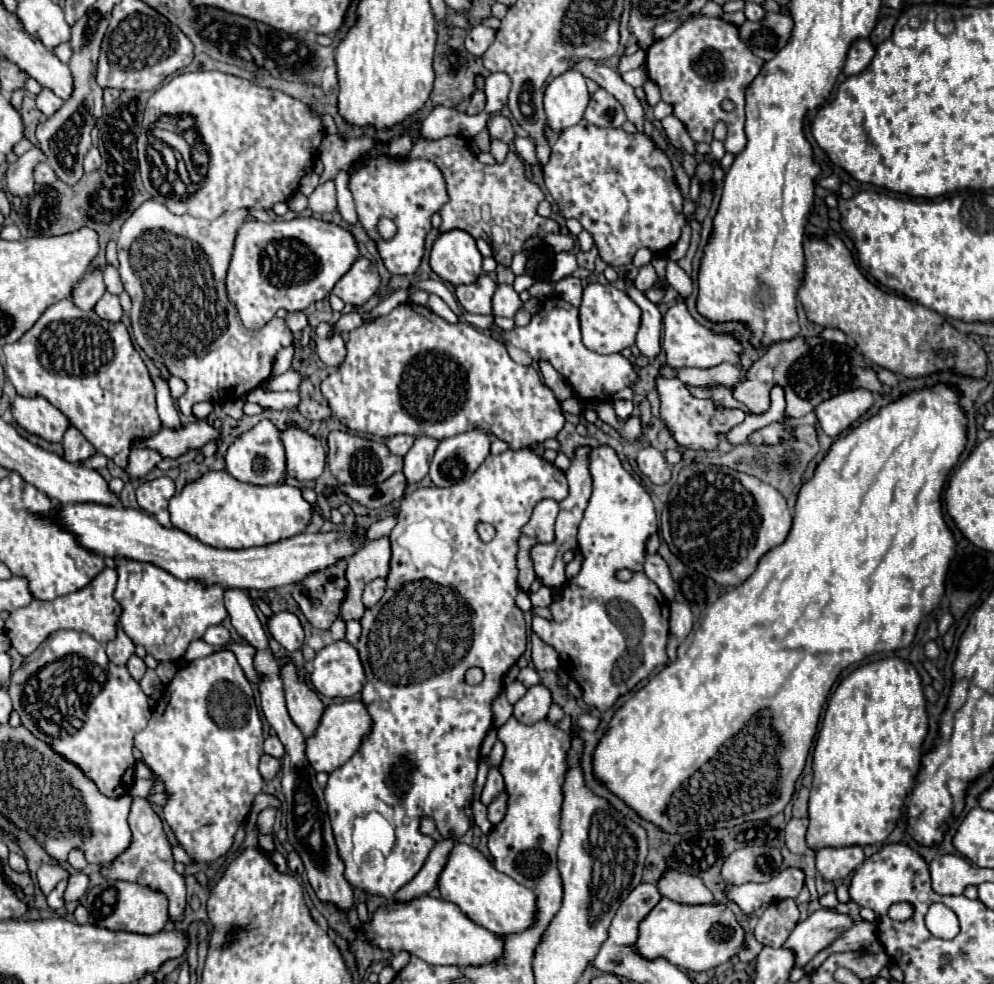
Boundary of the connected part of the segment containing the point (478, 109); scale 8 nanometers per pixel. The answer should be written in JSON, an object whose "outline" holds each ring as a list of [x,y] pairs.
{"outline":[[[478,77],[478,91],[474,93],[474,97],[472,97],[470,105],[468,105],[466,115],[478,115],[478,113],[482,113],[482,109],[484,109],[486,97],[484,97],[484,91],[482,91],[482,79],[484,79],[484,77]]]}

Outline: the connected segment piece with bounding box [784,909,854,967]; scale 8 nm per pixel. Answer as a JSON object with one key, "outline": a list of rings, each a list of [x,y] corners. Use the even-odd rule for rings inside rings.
{"outline":[[[820,909],[794,927],[784,947],[794,949],[796,967],[802,967],[852,925],[854,921],[850,915],[840,915],[832,909]]]}

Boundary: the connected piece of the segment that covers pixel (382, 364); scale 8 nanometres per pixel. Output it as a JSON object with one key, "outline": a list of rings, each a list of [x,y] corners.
{"outline":[[[412,301],[350,331],[346,349],[346,361],[320,383],[320,391],[328,401],[332,415],[352,431],[378,435],[382,439],[394,435],[426,435],[442,441],[478,429],[506,441],[508,447],[518,449],[544,443],[546,439],[556,437],[564,427],[560,401],[542,383],[532,365],[512,361],[500,339],[482,333],[470,323],[448,323],[428,307]]]}

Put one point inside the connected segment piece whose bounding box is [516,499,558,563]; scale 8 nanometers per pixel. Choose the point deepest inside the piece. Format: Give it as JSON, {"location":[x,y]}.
{"location":[540,528]}

